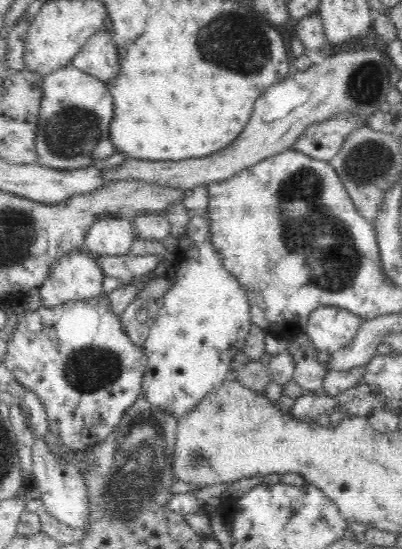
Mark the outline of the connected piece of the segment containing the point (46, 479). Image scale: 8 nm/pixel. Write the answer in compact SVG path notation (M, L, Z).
M37 438L32 446L32 484L37 485L40 498L43 502L42 510L56 517L64 525L76 530L84 530L88 517L90 517L90 506L88 506L88 488L86 488L83 475L67 461L55 461L50 448L43 438Z

